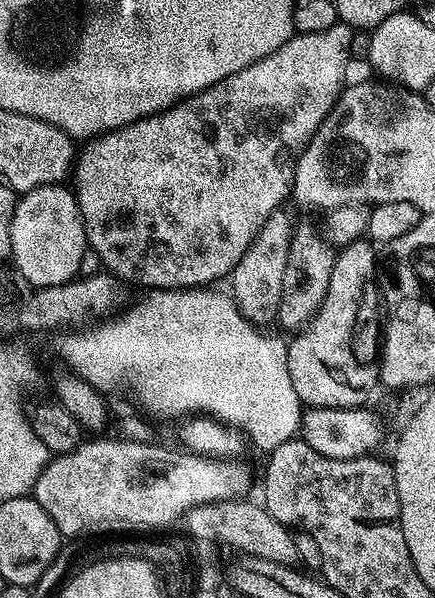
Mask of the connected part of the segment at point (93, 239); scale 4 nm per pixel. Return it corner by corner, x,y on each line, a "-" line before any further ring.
344,23
332,25
327,31
318,33
297,33
290,37
279,51
251,63
251,67
243,67
243,71
235,71
235,75
227,75
219,83
207,87
198,93
183,98
170,109
162,109
139,121
133,121
121,129
94,136
84,142
85,150
78,152
71,170
71,190
77,197
79,211
85,224
88,248
106,265
108,272
118,282
130,281
133,285
146,285
146,290
155,289
200,289
212,286
220,277
228,278
233,269
247,255
247,247
259,235
259,227
267,223
272,213
278,212
285,200
290,200
293,192
293,176
297,161
302,151
309,145
315,131
323,123
323,119
335,107
341,95
345,81
345,64
351,61
349,48
354,30

